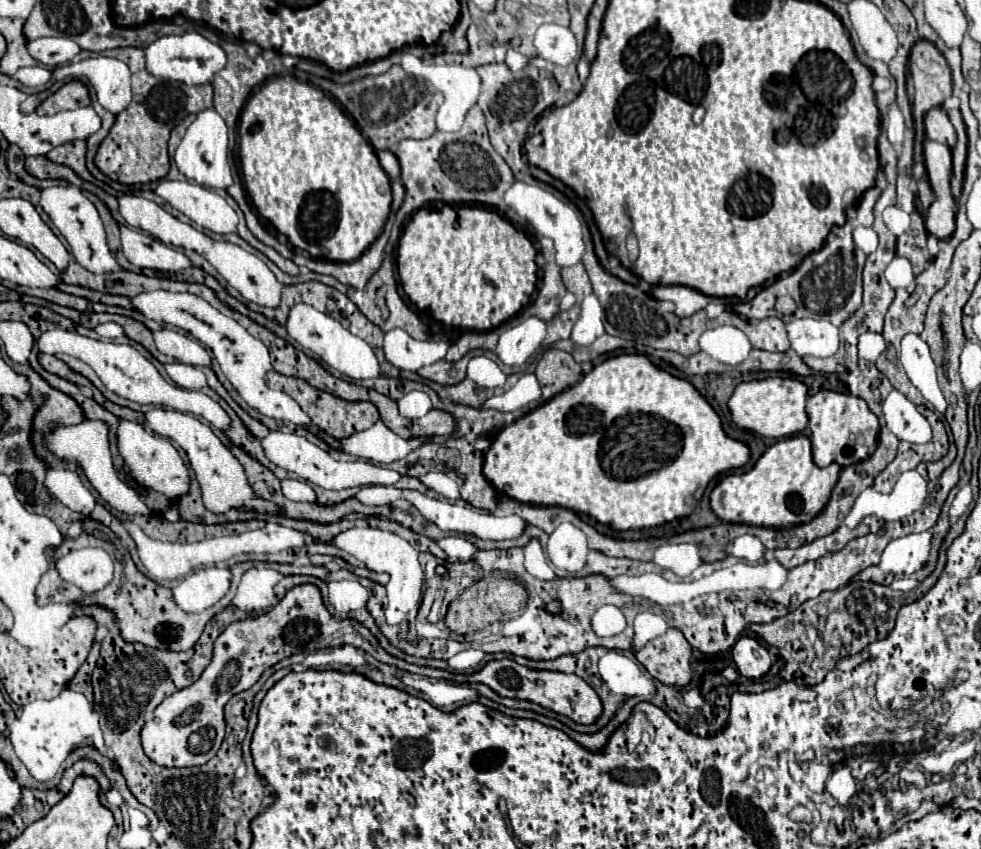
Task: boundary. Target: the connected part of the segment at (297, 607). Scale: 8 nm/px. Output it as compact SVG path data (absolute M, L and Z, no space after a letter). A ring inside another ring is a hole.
M302 584L292 588L280 602L274 606L270 612L264 616L244 620L244 622L234 622L230 624L214 642L214 656L208 668L202 672L202 676L188 688L174 692L172 696L164 698L162 704L154 710L154 718L144 724L142 728L142 746L146 756L156 762L158 766L174 766L174 768L190 768L190 766L202 766L206 764L220 748L224 740L224 704L238 692L248 690L258 678L264 674L266 668L274 666L276 662L298 654L298 652L312 652L320 648L332 648L332 646L356 646L366 650L364 644L378 644L378 640L370 634L366 626L354 620L336 620L328 614L320 590L312 584Z

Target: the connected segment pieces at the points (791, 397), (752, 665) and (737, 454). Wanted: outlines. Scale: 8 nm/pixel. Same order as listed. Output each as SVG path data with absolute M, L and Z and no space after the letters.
M766 378L742 382L736 386L732 398L728 400L732 420L738 428L774 440L794 436L808 426L804 404L806 404L806 386L796 378Z
M742 636L734 644L732 654L738 672L748 680L760 680L764 674L768 674L772 666L772 656L768 654L768 650L750 636Z
M620 354L614 358L604 360L602 364L594 366L590 374L582 376L580 382L576 382L574 386L570 386L568 390L560 392L558 396L554 396L552 400L544 402L542 406L538 406L534 412L522 416L520 420L516 420L514 424L506 426L496 440L492 442L490 450L484 454L484 476L488 478L488 482L504 496L516 500L516 502L524 502L524 504L534 504L534 506L562 506L568 508L576 514L584 514L594 518L600 524L610 526L612 530L624 532L624 530L642 530L642 528L654 528L654 526L662 526L666 522L672 522L676 518L684 518L690 516L692 510L696 508L698 500L702 498L708 482L728 470L738 470L742 468L746 462L750 460L750 450L736 440L730 440L724 430L722 430L722 422L718 418L718 414L712 410L712 406L698 394L698 390L682 378L670 376L668 372L656 368L646 356L642 354Z

